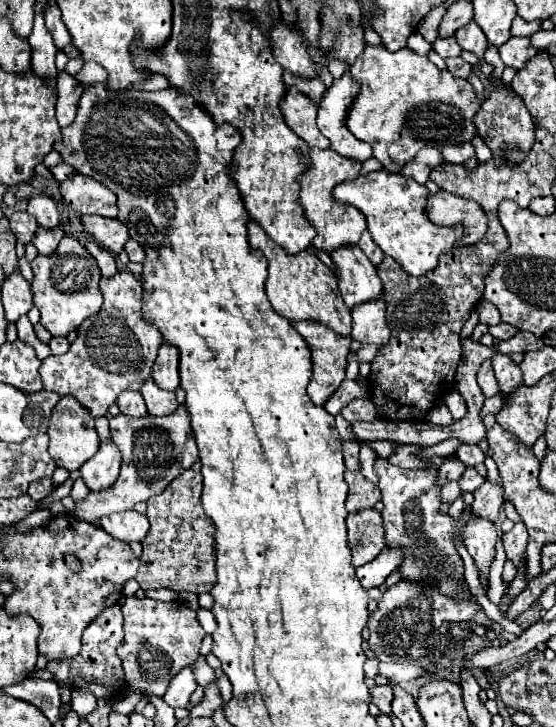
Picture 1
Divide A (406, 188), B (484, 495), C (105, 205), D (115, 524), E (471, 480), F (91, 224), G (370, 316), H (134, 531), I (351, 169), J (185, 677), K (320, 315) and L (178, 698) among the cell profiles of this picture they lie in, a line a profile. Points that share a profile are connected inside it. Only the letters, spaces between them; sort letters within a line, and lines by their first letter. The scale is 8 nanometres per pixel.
A
B
C
D H
E
F
G
I
J L
K

